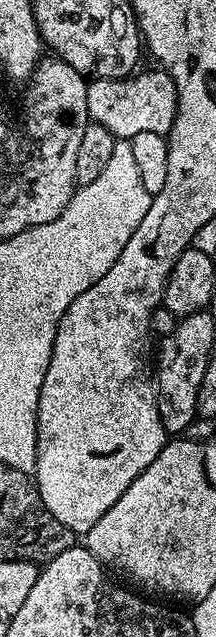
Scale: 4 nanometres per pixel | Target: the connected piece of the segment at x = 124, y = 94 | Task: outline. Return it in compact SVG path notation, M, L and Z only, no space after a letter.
M162 69L132 74L126 79L92 79L87 84L87 113L90 122L105 125L116 140L132 139L137 133L170 135L179 111L177 85Z

